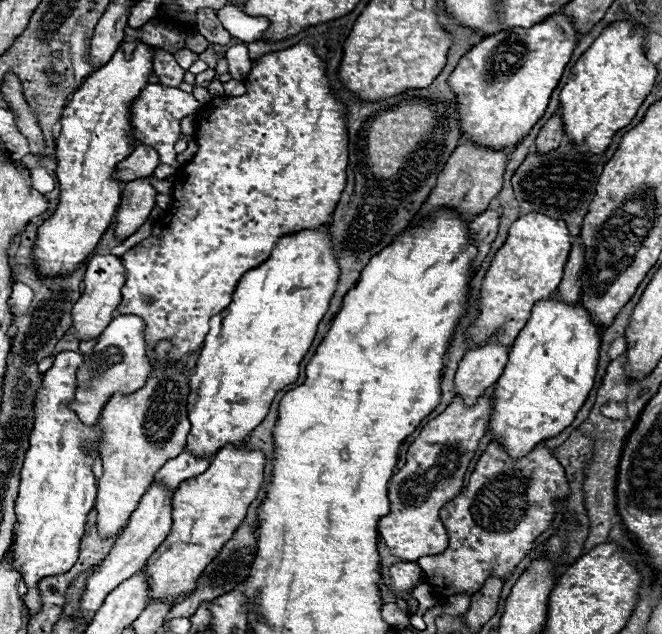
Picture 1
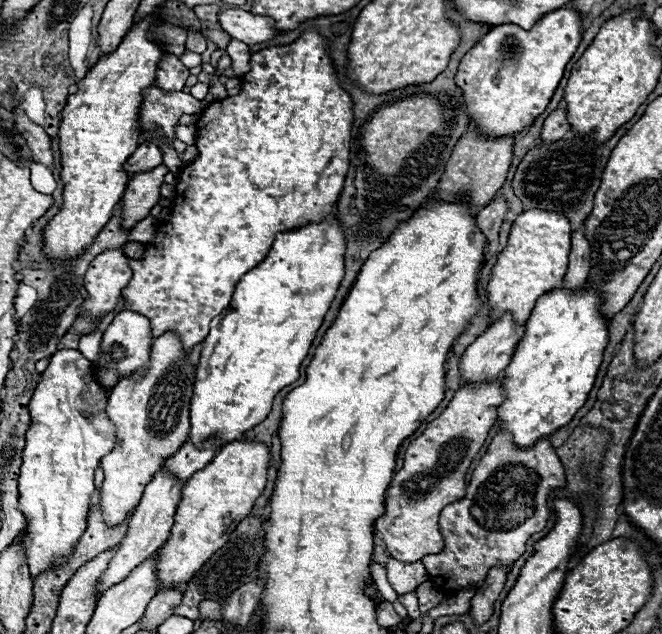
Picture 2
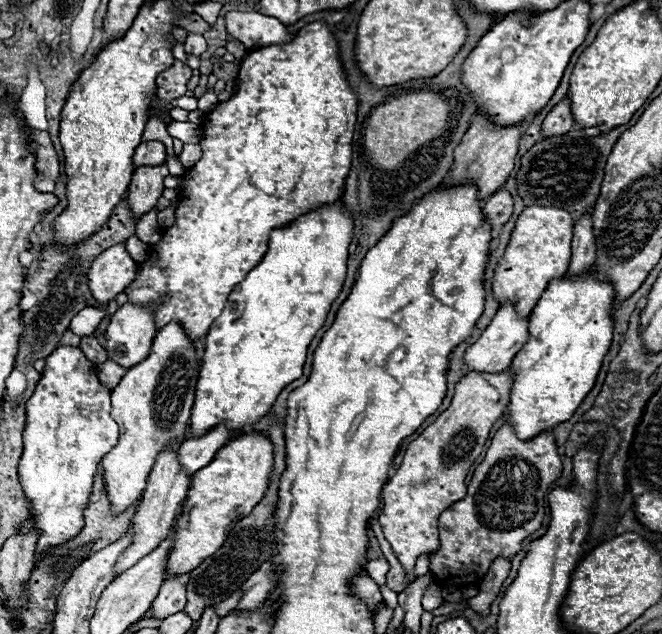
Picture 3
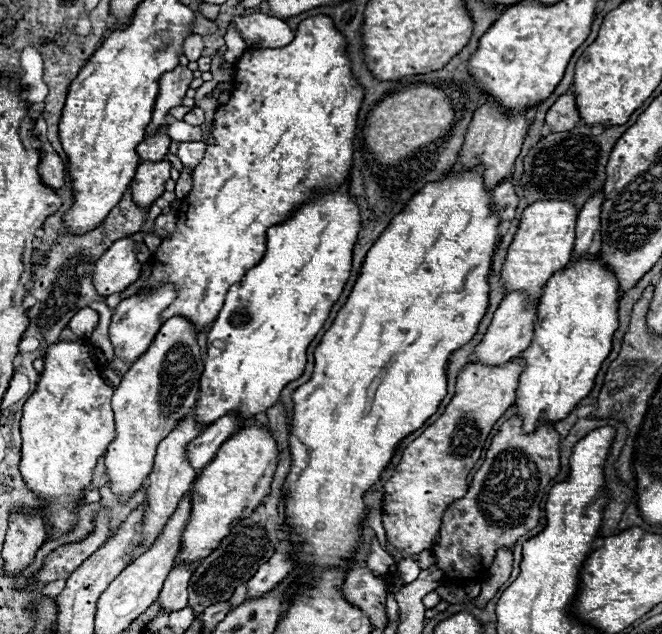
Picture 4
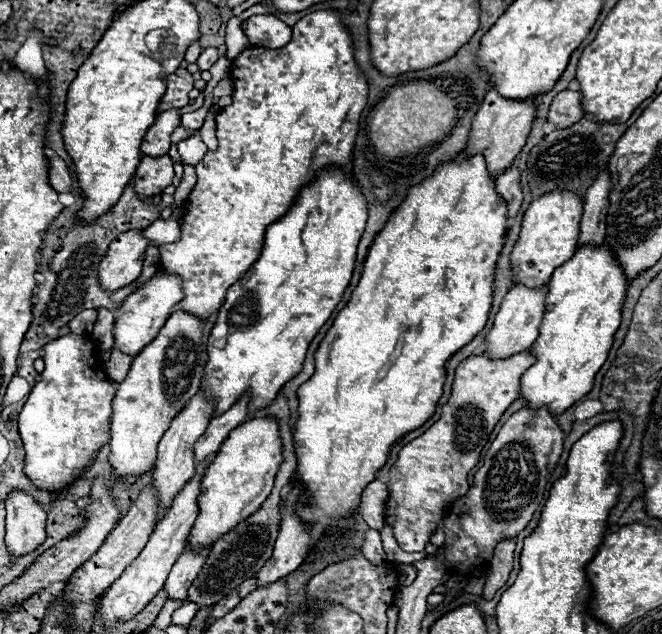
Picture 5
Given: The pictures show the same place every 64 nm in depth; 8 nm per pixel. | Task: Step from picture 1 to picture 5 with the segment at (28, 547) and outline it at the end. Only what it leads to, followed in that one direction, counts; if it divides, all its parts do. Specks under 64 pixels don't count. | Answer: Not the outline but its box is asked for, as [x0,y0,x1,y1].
[18,334,116,492]

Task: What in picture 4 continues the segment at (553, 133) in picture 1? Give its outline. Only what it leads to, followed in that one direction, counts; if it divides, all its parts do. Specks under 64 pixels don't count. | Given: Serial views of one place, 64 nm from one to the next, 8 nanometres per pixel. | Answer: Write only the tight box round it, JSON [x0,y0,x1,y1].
[546,92,580,132]

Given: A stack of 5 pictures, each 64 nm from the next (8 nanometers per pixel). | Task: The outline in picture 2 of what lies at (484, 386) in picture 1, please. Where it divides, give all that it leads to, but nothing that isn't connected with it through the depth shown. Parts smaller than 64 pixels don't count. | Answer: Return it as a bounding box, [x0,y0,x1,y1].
[460,312,524,382]

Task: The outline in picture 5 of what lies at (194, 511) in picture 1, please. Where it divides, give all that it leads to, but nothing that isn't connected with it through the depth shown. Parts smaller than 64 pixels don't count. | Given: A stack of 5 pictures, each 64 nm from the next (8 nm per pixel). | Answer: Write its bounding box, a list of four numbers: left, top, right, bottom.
[188,418,284,544]

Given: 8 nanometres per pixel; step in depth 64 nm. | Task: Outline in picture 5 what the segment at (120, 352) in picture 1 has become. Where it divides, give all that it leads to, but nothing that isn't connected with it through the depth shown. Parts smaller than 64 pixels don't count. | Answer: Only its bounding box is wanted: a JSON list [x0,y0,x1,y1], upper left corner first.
[114,272,184,356]

